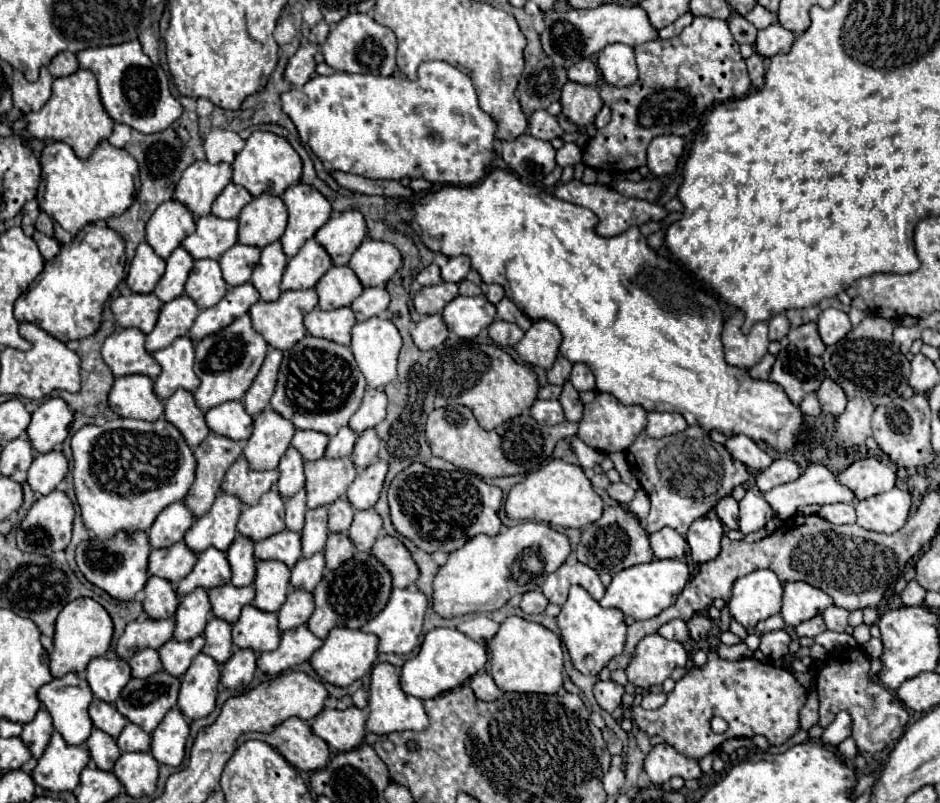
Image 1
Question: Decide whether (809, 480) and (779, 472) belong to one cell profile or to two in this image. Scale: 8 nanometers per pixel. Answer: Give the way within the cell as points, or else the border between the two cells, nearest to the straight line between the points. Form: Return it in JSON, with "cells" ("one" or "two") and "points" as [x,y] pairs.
{"cells":"two","points":[[761,493],[768,492],[783,484],[795,482],[801,476],[802,471]]}

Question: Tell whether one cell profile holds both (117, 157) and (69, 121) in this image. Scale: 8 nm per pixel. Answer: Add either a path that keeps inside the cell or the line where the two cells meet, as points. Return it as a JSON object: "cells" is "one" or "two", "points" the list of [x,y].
{"cells":"two","points":[[47,142],[65,142],[65,144],[71,146],[73,152],[79,158],[87,159],[91,157],[93,150],[99,142],[108,140]]}

